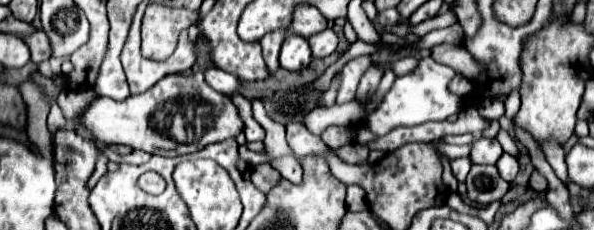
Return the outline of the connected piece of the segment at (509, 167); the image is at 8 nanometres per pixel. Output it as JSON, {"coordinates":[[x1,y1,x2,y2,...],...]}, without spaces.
{"coordinates":[[502,154,500,160,496,162,496,168,498,168,500,176,502,176,506,182,512,182,512,180,516,178,518,170,520,170,520,164,518,164,518,160,516,160,514,156,510,156,510,154]]}

